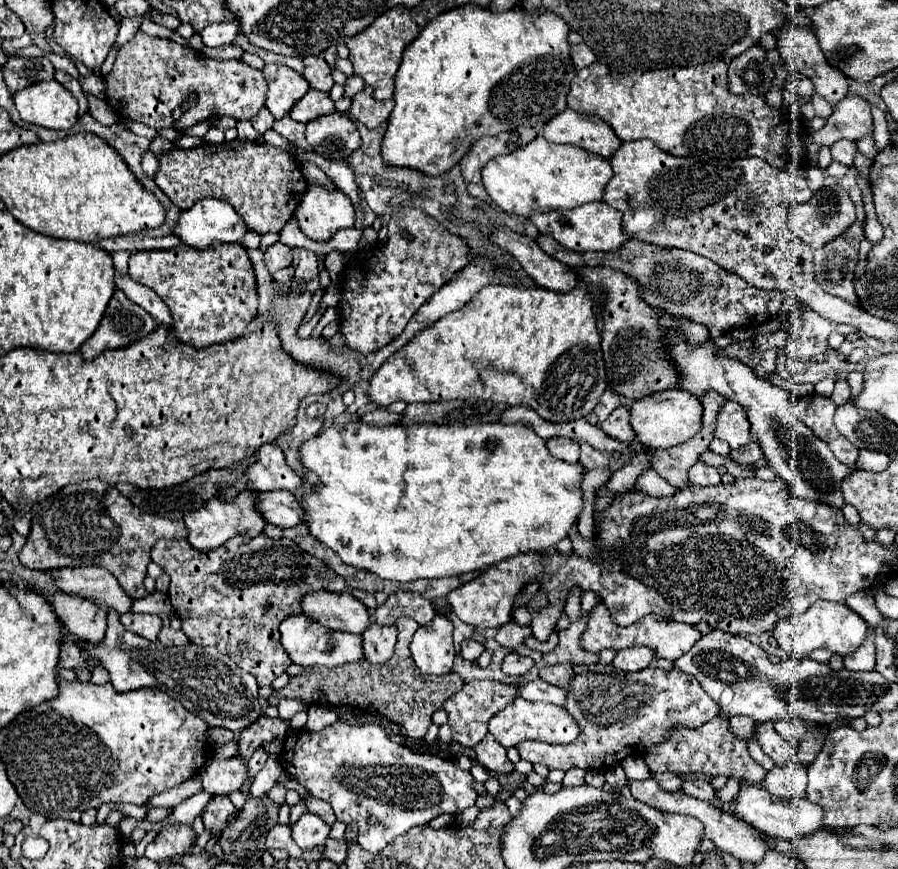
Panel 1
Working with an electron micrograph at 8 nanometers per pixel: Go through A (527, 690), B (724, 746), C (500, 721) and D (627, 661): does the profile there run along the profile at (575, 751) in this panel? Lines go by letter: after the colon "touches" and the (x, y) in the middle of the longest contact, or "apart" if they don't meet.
A: touches (566, 697)
B: touches (682, 725)
C: touches (558, 743)
D: touches (634, 672)

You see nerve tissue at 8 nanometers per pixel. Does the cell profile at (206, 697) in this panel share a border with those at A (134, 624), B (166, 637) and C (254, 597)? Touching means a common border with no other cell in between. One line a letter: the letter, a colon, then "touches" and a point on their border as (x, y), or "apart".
A: touches (134, 633)
B: touches (171, 646)
C: touches (229, 658)

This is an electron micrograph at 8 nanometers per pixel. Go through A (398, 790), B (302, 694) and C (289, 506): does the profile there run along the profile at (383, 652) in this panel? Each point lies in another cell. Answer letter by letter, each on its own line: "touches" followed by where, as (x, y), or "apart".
A: apart
B: touches (392, 654)
C: apart

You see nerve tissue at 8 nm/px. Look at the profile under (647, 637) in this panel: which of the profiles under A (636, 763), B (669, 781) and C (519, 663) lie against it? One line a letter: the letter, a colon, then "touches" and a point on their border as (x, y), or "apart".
A: apart
B: apart
C: apart

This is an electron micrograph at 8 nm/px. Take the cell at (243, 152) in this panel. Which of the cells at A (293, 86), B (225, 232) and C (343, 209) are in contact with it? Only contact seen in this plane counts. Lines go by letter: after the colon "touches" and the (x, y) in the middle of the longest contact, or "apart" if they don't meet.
A: apart
B: touches (225, 202)
C: touches (300, 200)

